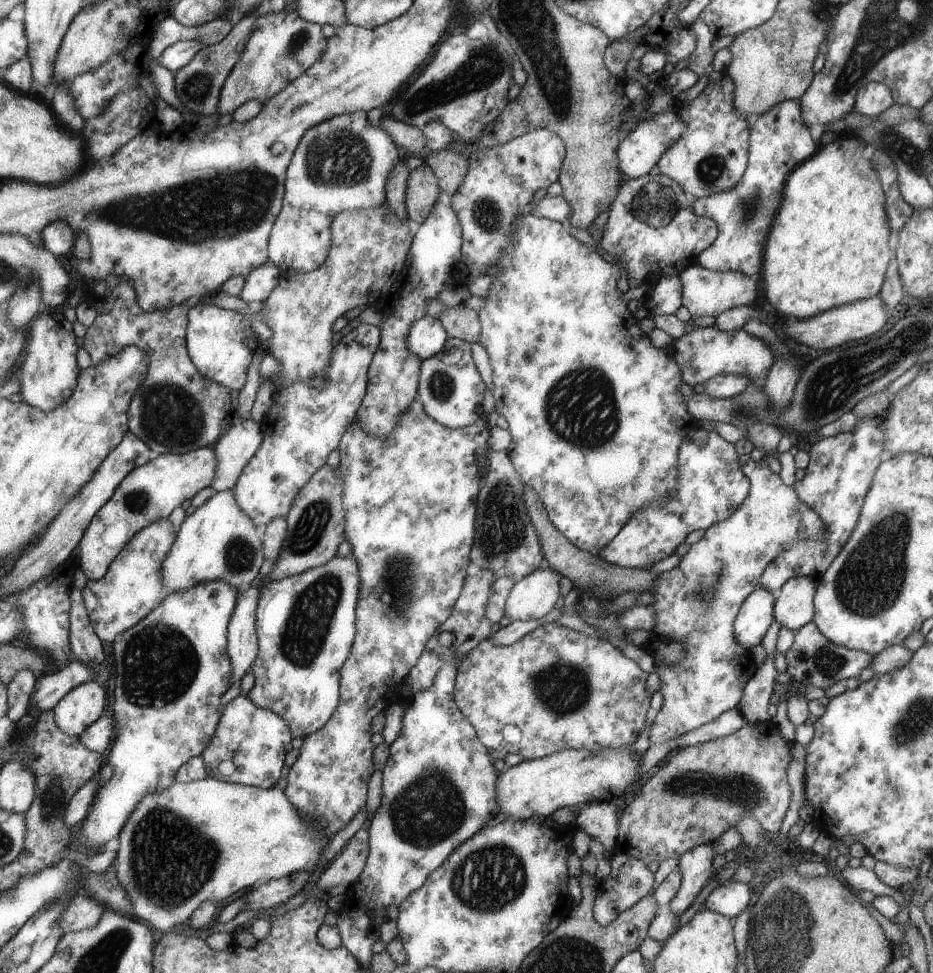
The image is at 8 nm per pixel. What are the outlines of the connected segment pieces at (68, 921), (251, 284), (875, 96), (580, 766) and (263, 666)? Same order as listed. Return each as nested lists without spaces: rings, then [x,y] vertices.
[[[81,892],[70,900],[60,919],[60,924],[66,933],[91,929],[100,922],[99,918],[105,910],[102,903]]]
[[[269,260],[262,267],[245,277],[246,283],[243,290],[240,291],[239,297],[249,304],[259,305],[278,286],[280,277],[282,277],[282,272]]]
[[[876,81],[865,84],[856,96],[854,111],[866,116],[878,116],[894,102],[894,93],[884,83]]]
[[[599,748],[594,751],[564,749],[539,759],[523,760],[498,776],[496,800],[499,809],[496,821],[500,819],[523,821],[536,815],[547,817],[564,806],[582,806],[584,802],[590,804],[594,801],[608,801],[608,798],[617,797],[624,793],[625,788],[640,778],[638,768],[642,760],[643,755],[638,757],[629,748]]]
[[[338,555],[322,566],[272,581],[260,590],[258,610],[255,612],[259,652],[250,668],[254,684],[246,696],[260,708],[283,717],[296,738],[308,738],[324,728],[341,703],[341,669],[351,656],[359,590],[360,575],[356,561],[352,556],[342,558]]]

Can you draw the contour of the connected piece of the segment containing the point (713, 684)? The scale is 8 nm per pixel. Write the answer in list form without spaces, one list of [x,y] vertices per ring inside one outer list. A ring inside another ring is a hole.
[[[740,455],[739,465],[751,484],[745,501],[733,510],[727,519],[707,527],[704,537],[691,546],[680,564],[668,572],[661,573],[653,592],[648,592],[655,596],[655,602],[652,604],[657,620],[654,634],[669,639],[684,639],[687,642],[687,654],[675,667],[660,667],[654,663],[661,680],[659,691],[663,696],[663,705],[660,711],[654,714],[648,732],[649,742],[654,744],[674,740],[694,728],[711,723],[724,712],[739,706],[745,684],[758,669],[750,666],[749,650],[746,650],[735,636],[734,624],[742,610],[740,606],[743,606],[748,596],[760,586],[763,572],[781,552],[804,539],[825,540],[827,530],[821,516],[799,499],[795,489],[784,484],[780,478],[773,477],[764,458],[755,462],[749,455]]]

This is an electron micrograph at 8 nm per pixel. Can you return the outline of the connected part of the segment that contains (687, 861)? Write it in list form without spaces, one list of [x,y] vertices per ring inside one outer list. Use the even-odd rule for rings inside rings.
[[[708,843],[691,848],[677,859],[681,885],[669,904],[674,914],[680,916],[686,912],[696,900],[700,890],[714,878],[714,868],[712,868],[714,854],[716,854],[714,846]]]

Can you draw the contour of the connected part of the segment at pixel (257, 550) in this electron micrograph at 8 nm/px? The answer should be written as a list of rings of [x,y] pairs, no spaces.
[[[220,491],[184,519],[179,535],[163,560],[165,596],[188,591],[200,583],[224,581],[236,590],[250,584],[262,566],[262,534],[240,508],[232,491]]]

